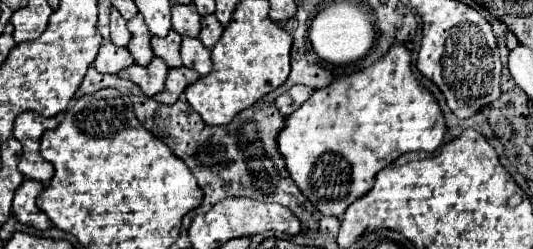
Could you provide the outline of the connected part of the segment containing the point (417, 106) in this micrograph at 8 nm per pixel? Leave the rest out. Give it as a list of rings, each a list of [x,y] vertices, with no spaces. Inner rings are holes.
[[[395,43],[387,55],[371,67],[337,77],[329,87],[313,91],[311,97],[295,113],[291,113],[291,117],[285,119],[285,127],[279,133],[279,151],[285,157],[287,171],[301,193],[323,215],[343,217],[345,209],[373,187],[375,175],[383,167],[409,151],[433,153],[441,145],[443,135],[445,119],[435,97],[413,77],[411,53],[405,49],[405,45]]]

